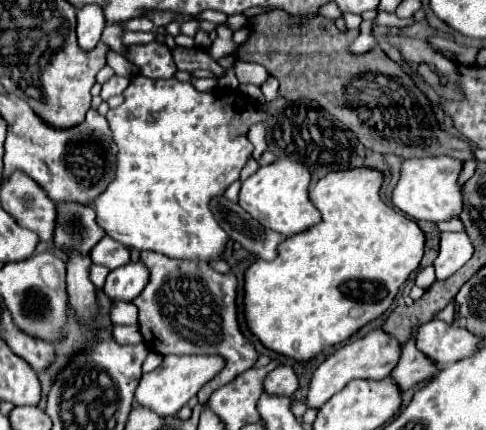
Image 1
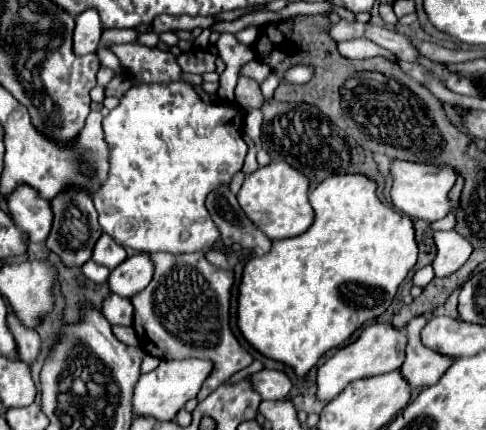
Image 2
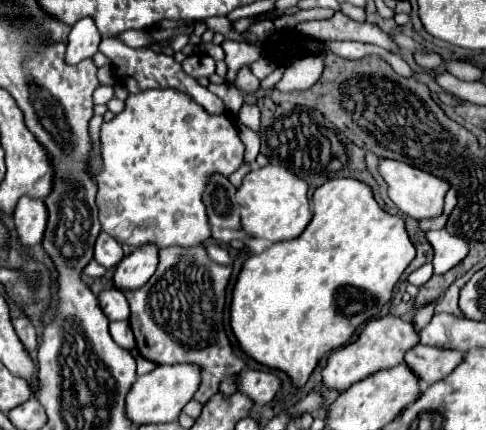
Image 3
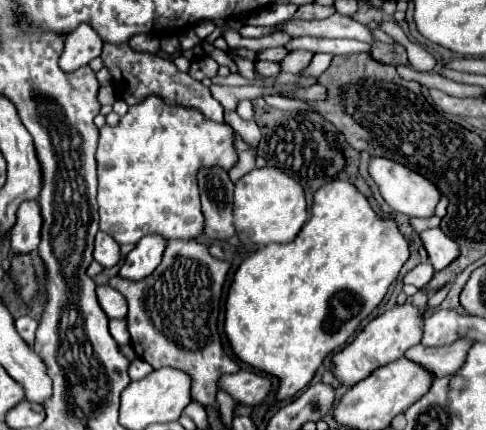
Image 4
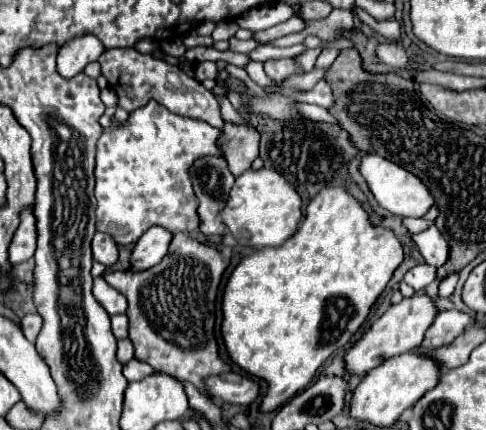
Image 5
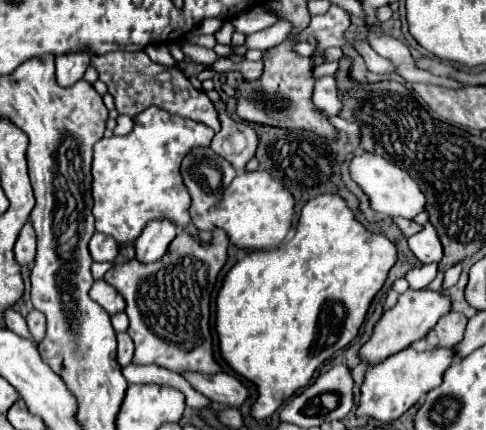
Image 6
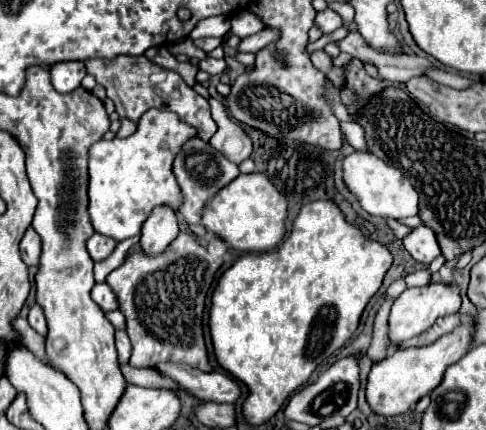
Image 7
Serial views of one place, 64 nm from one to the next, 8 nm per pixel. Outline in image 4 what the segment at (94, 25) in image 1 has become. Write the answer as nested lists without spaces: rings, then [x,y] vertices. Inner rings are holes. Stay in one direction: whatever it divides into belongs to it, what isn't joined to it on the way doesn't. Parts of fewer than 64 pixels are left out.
[[[80,24],[72,34],[64,40],[64,52],[58,60],[64,72],[76,72],[86,66],[92,58],[98,58],[102,52],[102,40],[88,24]]]

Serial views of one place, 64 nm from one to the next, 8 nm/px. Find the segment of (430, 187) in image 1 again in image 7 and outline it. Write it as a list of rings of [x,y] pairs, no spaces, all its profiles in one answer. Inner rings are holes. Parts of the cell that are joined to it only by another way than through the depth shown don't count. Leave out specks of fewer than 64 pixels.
[[[352,152],[344,158],[342,172],[346,188],[358,198],[362,210],[366,210],[368,214],[382,218],[406,218],[418,214],[418,194],[414,186],[400,174],[398,168],[388,166],[378,156],[370,152]]]

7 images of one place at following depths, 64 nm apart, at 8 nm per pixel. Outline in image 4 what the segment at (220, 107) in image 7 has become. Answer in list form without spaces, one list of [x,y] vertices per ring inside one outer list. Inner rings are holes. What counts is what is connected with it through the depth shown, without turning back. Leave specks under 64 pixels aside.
[[[234,134],[234,148],[238,154],[238,162],[228,170],[230,178],[236,182],[240,180],[248,170],[254,168],[254,160],[256,160],[256,148],[246,144],[238,134]]]

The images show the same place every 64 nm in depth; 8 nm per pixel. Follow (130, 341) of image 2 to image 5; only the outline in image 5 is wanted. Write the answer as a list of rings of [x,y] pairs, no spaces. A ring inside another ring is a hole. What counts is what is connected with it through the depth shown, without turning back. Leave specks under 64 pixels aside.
[[[126,314],[112,316],[112,332],[118,340],[128,338],[128,318],[126,318]]]

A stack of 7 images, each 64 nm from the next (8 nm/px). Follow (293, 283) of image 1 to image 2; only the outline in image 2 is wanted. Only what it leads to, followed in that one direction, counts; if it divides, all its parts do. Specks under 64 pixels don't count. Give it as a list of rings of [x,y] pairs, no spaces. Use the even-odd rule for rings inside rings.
[[[358,174],[330,176],[310,194],[310,204],[312,204],[312,208],[316,212],[316,218],[314,218],[314,224],[304,234],[300,234],[296,238],[286,238],[286,240],[274,242],[270,252],[266,252],[262,258],[254,256],[254,258],[248,260],[248,264],[244,266],[244,272],[242,272],[242,282],[238,286],[238,308],[236,308],[236,318],[238,318],[236,324],[238,324],[238,330],[244,336],[244,340],[254,350],[258,350],[262,356],[290,366],[294,370],[294,374],[300,376],[300,378],[304,378],[310,372],[310,368],[318,362],[318,358],[322,354],[326,354],[328,350],[338,348],[340,344],[344,344],[354,334],[354,330],[358,330],[366,320],[378,318],[390,306],[400,282],[406,278],[406,274],[410,272],[410,268],[416,264],[416,258],[418,258],[418,246],[416,246],[416,240],[414,240],[414,226],[412,226],[410,218],[386,208],[378,200],[376,184],[370,178],[358,176]]]

